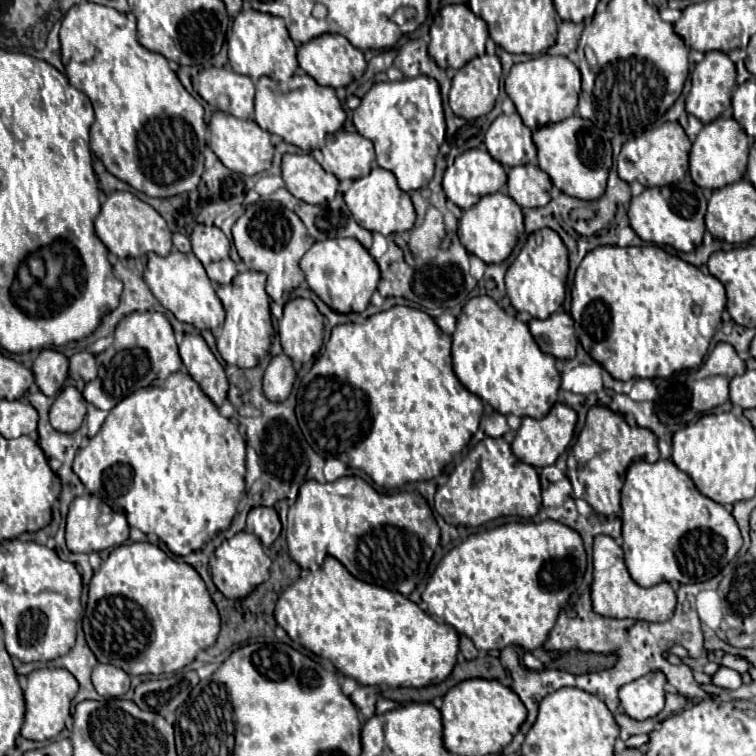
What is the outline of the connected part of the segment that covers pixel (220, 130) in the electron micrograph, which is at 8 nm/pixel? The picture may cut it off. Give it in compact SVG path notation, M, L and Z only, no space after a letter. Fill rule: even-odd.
M216 111L210 119L210 149L230 171L240 171L242 175L256 175L268 171L274 155L274 145L268 131L260 129L252 119L242 121L222 111Z

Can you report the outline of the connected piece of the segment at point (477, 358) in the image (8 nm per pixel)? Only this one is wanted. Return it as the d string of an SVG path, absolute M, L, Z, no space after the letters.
M472 297L464 305L462 315L458 317L456 323L456 331L452 335L452 361L454 361L454 373L460 379L460 383L468 391L478 395L482 401L490 403L502 415L512 413L518 417L528 415L542 419L558 399L560 373L556 369L556 359L552 355L542 353L536 341L532 339L528 325L502 311L492 297Z

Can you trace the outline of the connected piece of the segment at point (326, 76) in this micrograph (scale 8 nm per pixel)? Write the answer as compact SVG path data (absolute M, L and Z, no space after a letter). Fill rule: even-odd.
M334 33L320 35L320 37L300 45L298 47L298 63L310 77L314 77L316 83L320 83L324 87L332 87L332 89L346 87L352 79L360 79L362 73L366 71L366 59L364 59L362 51L352 47L346 37L334 35Z

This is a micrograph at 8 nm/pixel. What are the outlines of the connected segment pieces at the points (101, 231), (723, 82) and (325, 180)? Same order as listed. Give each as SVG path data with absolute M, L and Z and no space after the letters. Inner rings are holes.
M114 191L108 195L100 215L94 221L94 231L96 237L108 247L108 251L114 253L118 259L142 257L146 253L164 257L172 251L172 231L168 231L168 225L164 223L160 213L130 191Z
M710 51L692 71L692 89L686 97L686 111L702 123L714 121L730 107L736 85L736 67L726 53Z
M284 155L282 179L286 189L304 203L326 205L338 193L338 179L324 171L312 155Z

